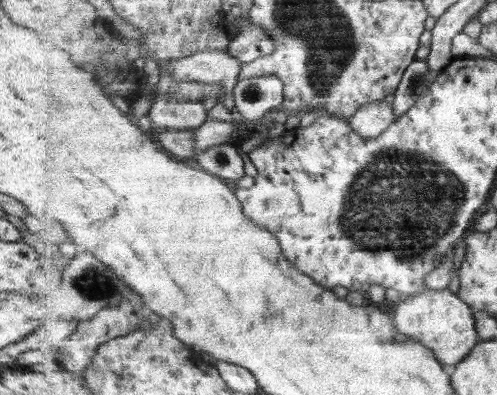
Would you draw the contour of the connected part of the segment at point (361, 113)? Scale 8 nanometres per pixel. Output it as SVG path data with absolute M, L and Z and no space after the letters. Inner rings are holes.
M383 100L363 105L347 120L357 134L370 139L383 134L396 119L394 103L389 104Z

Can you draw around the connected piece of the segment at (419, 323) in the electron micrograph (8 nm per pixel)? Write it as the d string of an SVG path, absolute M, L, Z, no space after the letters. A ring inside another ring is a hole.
M448 288L444 290L425 289L414 296L401 297L401 302L396 305L394 323L401 334L406 334L434 350L439 362L451 370L465 360L481 341L474 309Z

